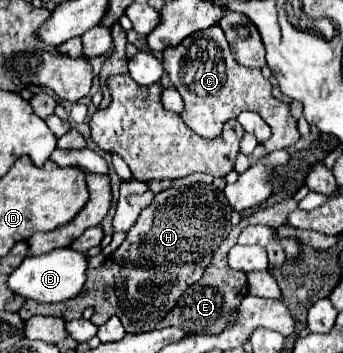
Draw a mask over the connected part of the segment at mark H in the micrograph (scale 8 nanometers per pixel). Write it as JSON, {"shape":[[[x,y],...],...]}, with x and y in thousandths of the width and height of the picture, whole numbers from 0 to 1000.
{"shape":[[[557,521],[534,527],[534,538],[475,538],[452,550],[446,578],[411,601],[359,691],[312,725],[289,759],[254,765],[254,799],[230,839],[178,861],[114,861],[79,850],[55,878],[55,895],[85,907],[108,890],[131,890],[207,907],[236,901],[248,873],[271,873],[271,912],[283,924],[306,918],[324,895],[341,895],[382,946],[452,935],[522,839],[551,816],[551,782],[586,759],[603,731],[615,731],[615,714],[638,703],[668,652],[673,584],[650,544],[621,521]]]}

